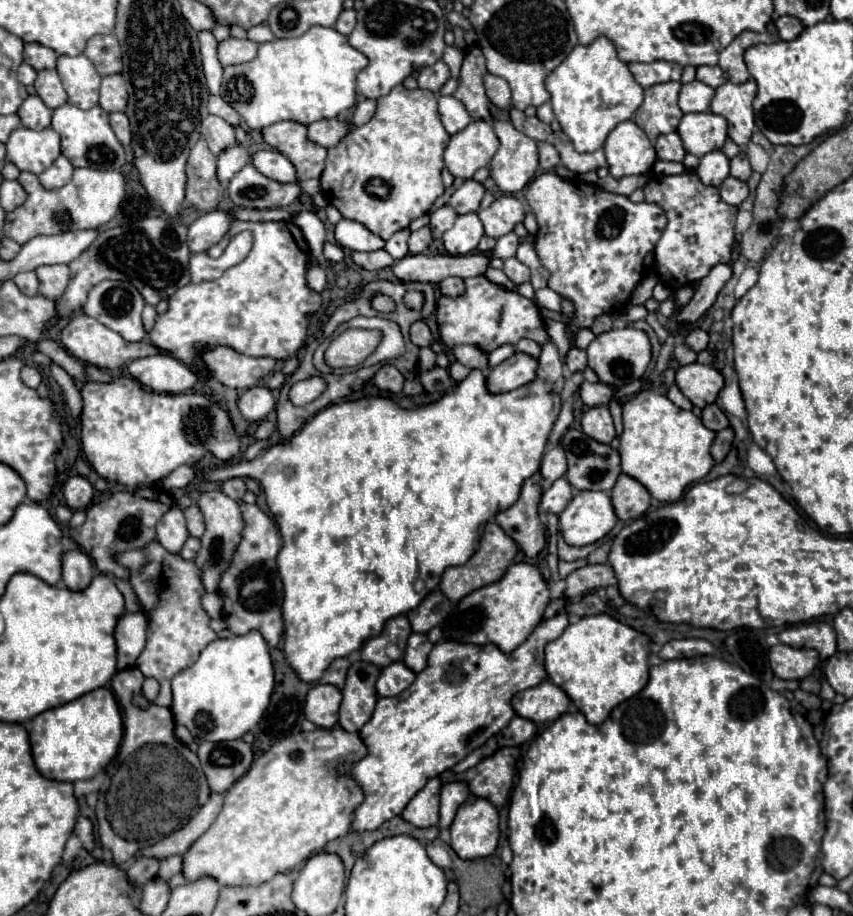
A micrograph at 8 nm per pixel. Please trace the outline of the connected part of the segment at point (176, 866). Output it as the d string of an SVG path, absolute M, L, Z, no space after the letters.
M176 854L176 856L168 856L160 862L160 870L158 870L158 876L164 878L164 880L170 880L174 874L178 874L182 870L182 856Z

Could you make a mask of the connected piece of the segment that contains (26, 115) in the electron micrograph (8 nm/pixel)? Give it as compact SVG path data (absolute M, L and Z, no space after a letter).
M28 96L18 108L18 116L22 120L22 126L32 130L44 130L50 126L52 110L40 100L40 96Z

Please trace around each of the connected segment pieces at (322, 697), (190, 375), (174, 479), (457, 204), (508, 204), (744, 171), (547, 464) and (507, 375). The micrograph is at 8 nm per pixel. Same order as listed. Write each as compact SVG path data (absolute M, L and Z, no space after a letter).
M314 684L308 690L304 714L318 728L332 728L338 722L338 708L342 702L342 692L332 684Z
M156 354L132 360L128 364L128 370L140 384L152 388L154 392L180 394L192 390L198 380L198 374L188 364L182 364L170 354Z
M182 466L182 468L174 470L174 474L170 474L168 478L164 478L160 482L160 486L164 490L170 490L170 488L186 488L192 478L194 478L194 470L190 466Z
M466 180L450 198L450 206L458 212L458 214L468 214L468 212L476 212L480 206L482 196L486 194L486 188L482 182L476 180Z
M504 194L504 196L498 196L490 208L480 210L478 216L484 224L484 232L492 238L500 238L512 232L514 226L524 220L524 210L526 208L518 198Z
M738 154L736 158L730 160L730 176L746 182L750 178L750 174L752 174L752 168L750 168L748 158L744 154Z
M550 448L544 458L542 458L542 468L540 468L540 476L542 476L542 488L550 488L554 484L554 480L562 478L566 474L566 456L562 452L562 448Z
M516 352L508 360L492 368L492 372L486 378L486 384L490 392L508 392L534 380L536 372L538 372L538 360L532 358L530 354Z

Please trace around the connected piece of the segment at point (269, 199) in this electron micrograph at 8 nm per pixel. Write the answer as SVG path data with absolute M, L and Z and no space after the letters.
M252 164L244 166L228 184L228 196L238 208L258 208L258 210L262 210L262 208L284 208L284 206L290 206L294 200L298 200L300 194L302 194L302 186L298 182L282 184L282 182L270 180L264 174L260 174Z

